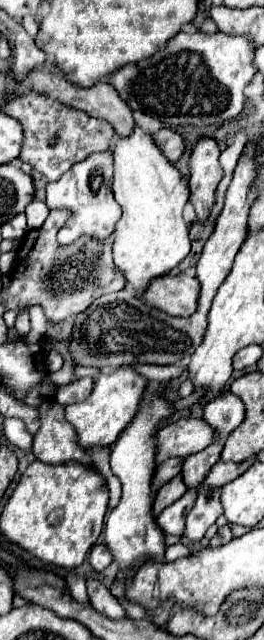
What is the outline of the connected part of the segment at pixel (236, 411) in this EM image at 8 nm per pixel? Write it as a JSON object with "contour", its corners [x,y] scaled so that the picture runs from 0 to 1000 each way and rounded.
{"contour":[[[848,614],[773,636],[765,655],[811,670],[818,686],[856,686],[924,658],[924,630],[894,617]]]}

